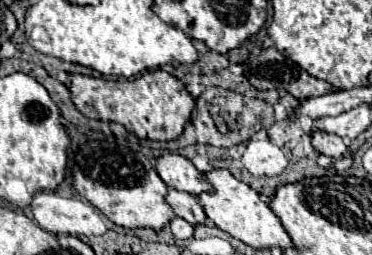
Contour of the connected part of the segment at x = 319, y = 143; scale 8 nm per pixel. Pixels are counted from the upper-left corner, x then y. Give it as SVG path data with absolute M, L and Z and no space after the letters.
M315 133L311 137L311 143L321 155L327 155L331 159L341 159L347 153L347 145L343 143L343 139L329 133Z

